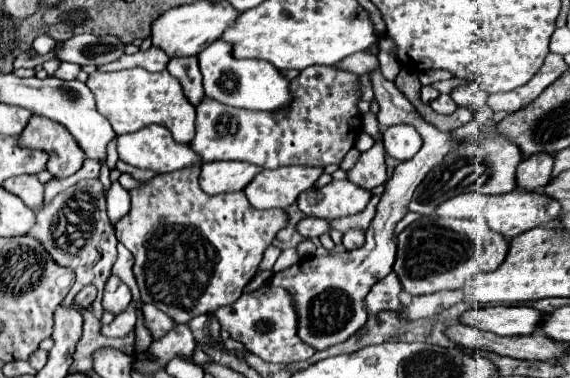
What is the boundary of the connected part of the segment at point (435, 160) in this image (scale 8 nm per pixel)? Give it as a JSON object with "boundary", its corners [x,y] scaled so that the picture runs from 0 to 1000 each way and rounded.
{"boundary":[[[658,183],[651,193],[651,209],[654,209],[658,267],[665,278],[665,299],[661,299],[665,325],[675,336],[693,331],[693,325],[711,325],[711,331],[728,336],[742,368],[742,394],[725,421],[704,426],[693,442],[689,463],[675,479],[675,505],[661,542],[661,569],[644,606],[644,643],[633,659],[602,664],[602,669],[581,664],[567,680],[528,685],[525,696],[511,701],[507,712],[479,722],[475,749],[482,759],[496,759],[511,775],[514,817],[521,828],[525,897],[556,929],[609,902],[616,886],[623,886],[644,854],[640,786],[661,743],[675,738],[689,717],[693,595],[718,563],[714,542],[721,532],[728,495],[746,474],[746,463],[763,437],[770,437],[777,426],[777,415],[798,384],[798,347],[774,347],[763,331],[756,331],[753,320],[746,320],[742,304],[725,283],[725,272],[693,230],[689,214],[679,214],[665,183]]]}

